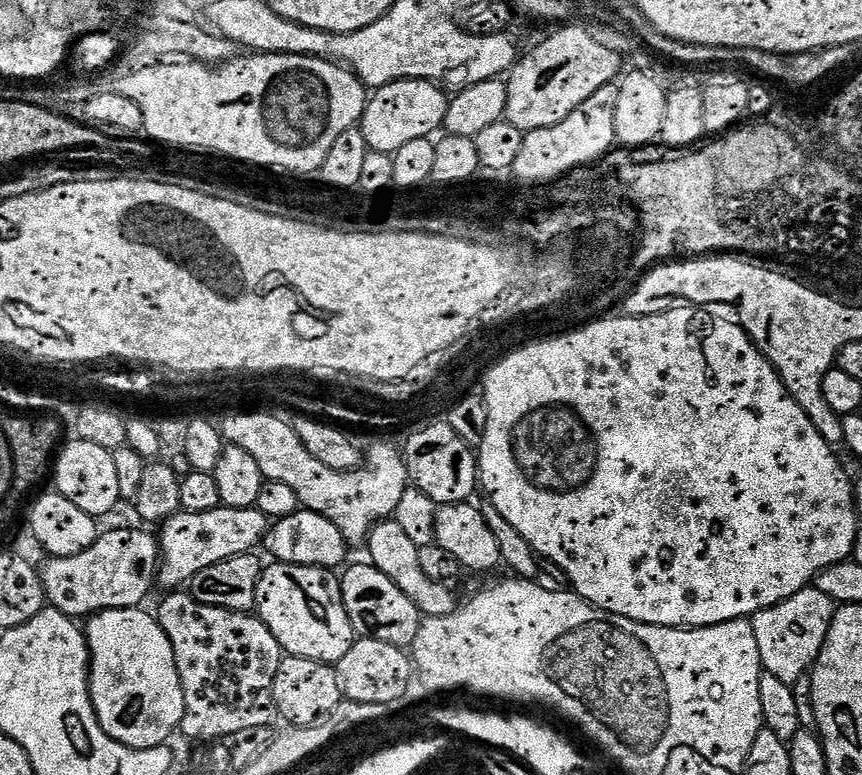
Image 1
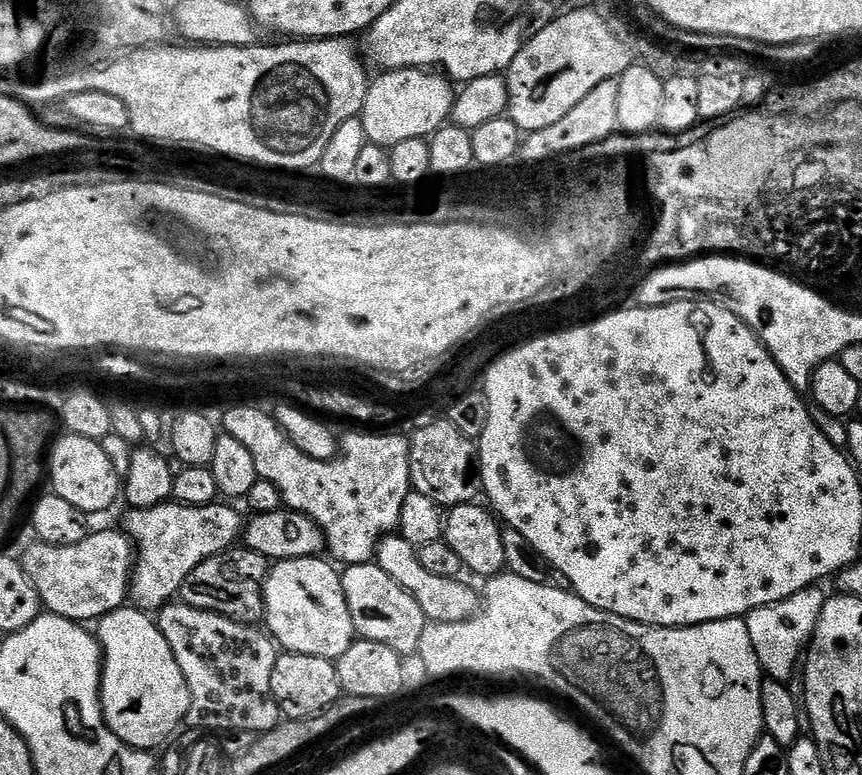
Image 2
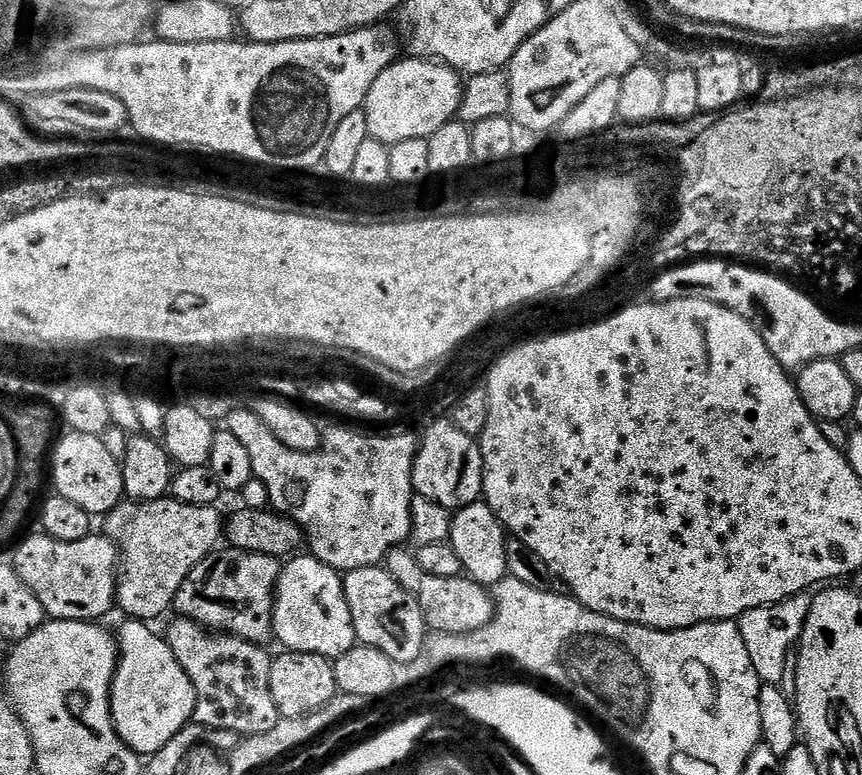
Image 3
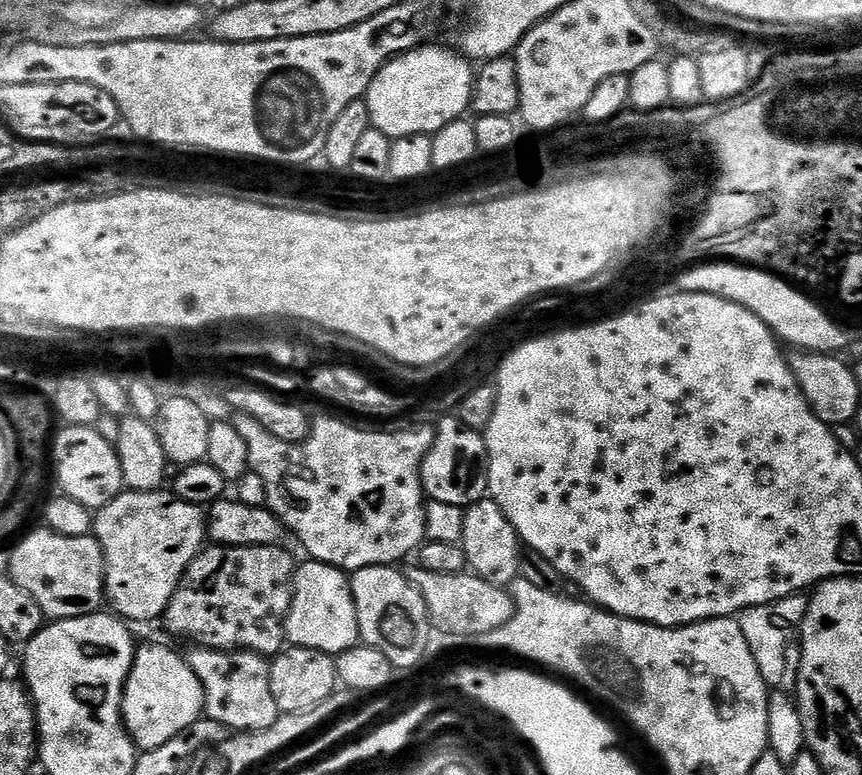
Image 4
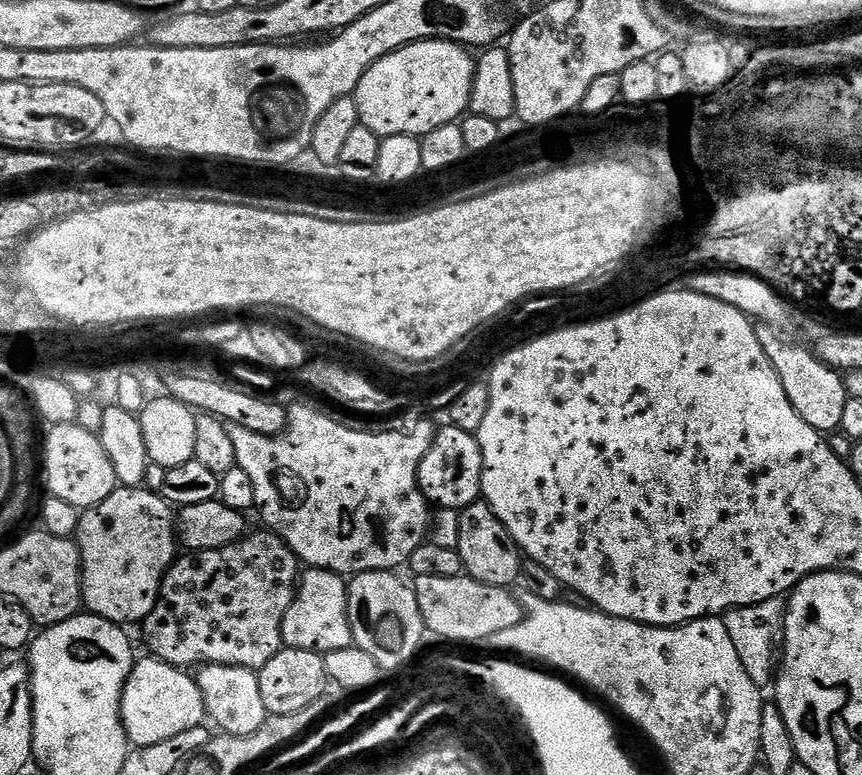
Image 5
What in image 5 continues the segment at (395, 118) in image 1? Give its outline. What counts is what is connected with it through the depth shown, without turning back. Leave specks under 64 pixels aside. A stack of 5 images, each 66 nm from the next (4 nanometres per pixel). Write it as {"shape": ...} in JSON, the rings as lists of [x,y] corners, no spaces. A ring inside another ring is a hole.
{"shape":[[[419,40],[402,46],[362,74],[354,93],[360,124],[381,138],[398,134],[422,138],[438,126],[457,123],[469,111],[475,73],[473,53],[453,40]]]}

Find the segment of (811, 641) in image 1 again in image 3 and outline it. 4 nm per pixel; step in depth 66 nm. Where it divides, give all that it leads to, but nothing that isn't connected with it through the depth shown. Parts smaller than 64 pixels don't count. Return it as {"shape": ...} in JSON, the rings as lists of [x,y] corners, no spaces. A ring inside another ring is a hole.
{"shape":[[[807,595],[791,596],[781,604],[773,604],[766,608],[746,610],[738,618],[742,642],[746,642],[746,651],[750,653],[750,662],[754,662],[754,670],[758,674],[761,685],[783,685],[784,671],[789,671],[790,657],[799,645],[800,635],[806,626],[808,611],[812,605]]]}

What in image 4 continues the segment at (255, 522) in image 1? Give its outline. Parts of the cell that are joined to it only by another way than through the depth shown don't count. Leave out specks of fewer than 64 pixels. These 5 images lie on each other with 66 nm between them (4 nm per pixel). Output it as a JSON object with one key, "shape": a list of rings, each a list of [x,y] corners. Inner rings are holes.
{"shape":[[[125,490],[95,513],[90,532],[100,544],[104,560],[103,595],[106,597],[106,604],[109,604],[107,607],[125,622],[159,621],[182,574],[205,547],[206,516],[201,505],[182,502],[164,490]]]}

